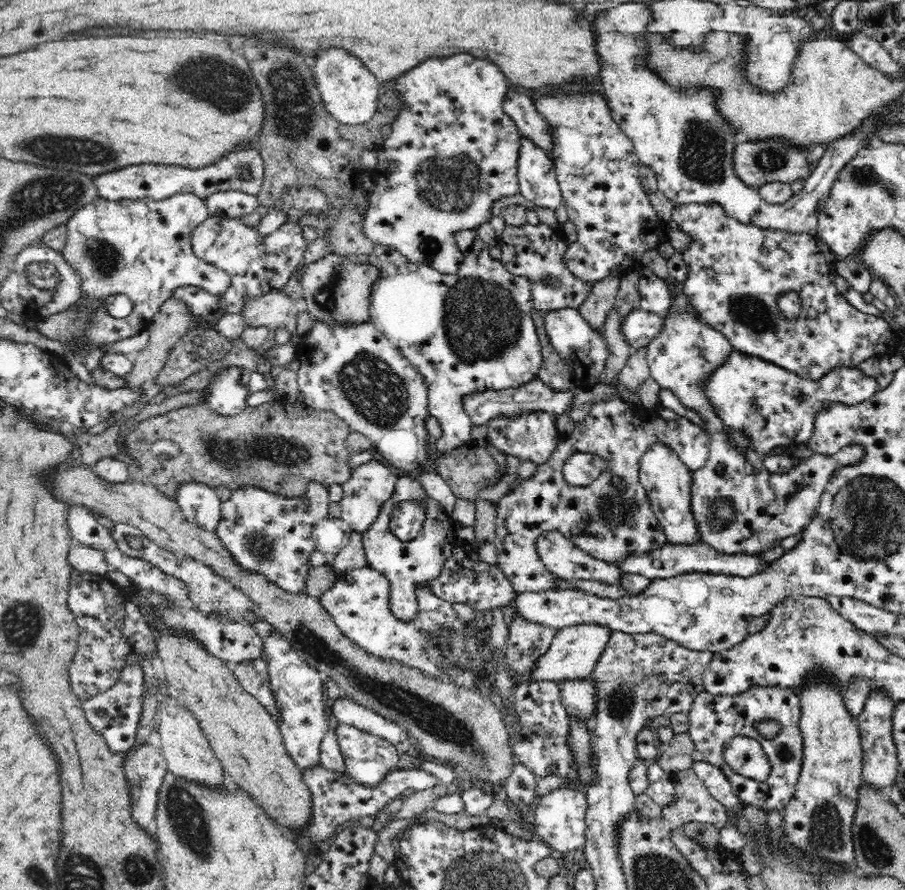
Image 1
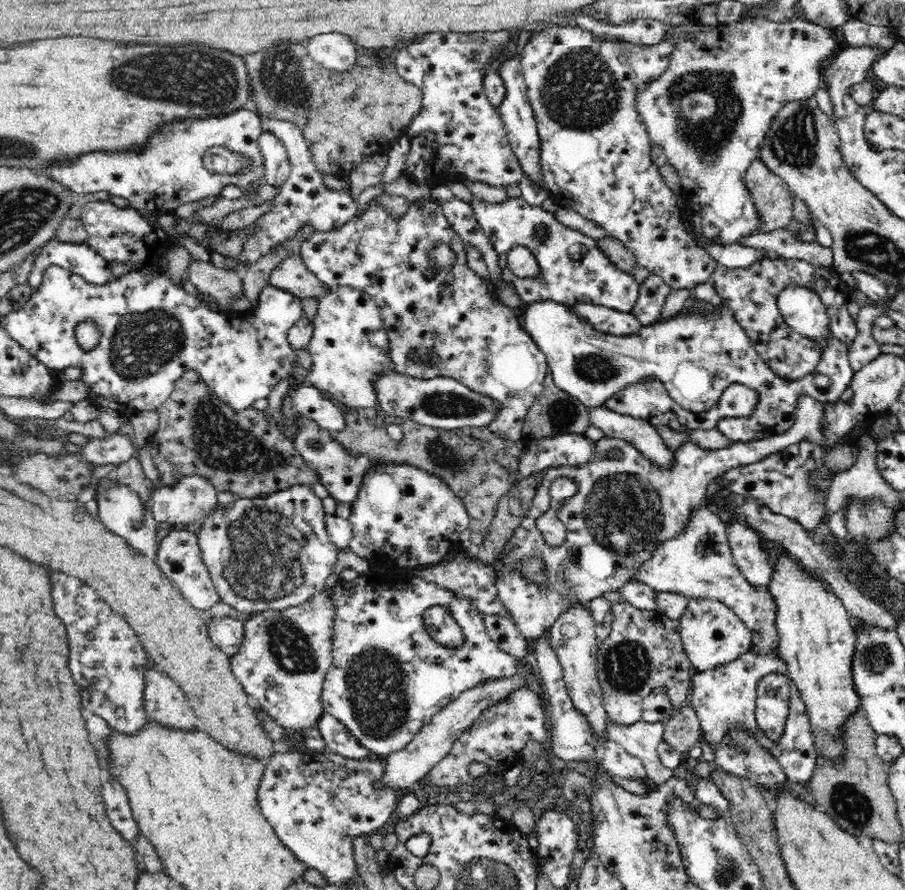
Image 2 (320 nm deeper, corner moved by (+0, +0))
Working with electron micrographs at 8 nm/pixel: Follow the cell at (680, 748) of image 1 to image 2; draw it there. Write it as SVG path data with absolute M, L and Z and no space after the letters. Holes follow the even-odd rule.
M688 704L665 721L663 740L686 759L690 750L702 744L698 717Z

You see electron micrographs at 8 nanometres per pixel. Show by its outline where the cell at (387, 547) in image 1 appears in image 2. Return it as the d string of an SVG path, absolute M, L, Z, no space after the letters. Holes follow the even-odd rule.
M406 465L374 467L367 474L360 496L351 506L348 518L352 530L349 548L370 563L420 568L442 561L448 554L462 549L460 534L469 528L469 514L464 502L440 478Z

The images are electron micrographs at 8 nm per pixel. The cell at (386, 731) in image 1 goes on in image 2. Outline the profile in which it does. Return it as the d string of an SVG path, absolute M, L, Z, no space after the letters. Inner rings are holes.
M371 563L367 575L360 574L352 581L338 582L337 585L332 588L330 592L329 600L334 608L334 616L332 616L332 644L330 652L332 655L332 666L328 669L324 692L322 695L323 710L324 712L331 714L335 719L346 725L346 728L356 736L356 739L360 741L362 746L369 748L371 752L377 755L391 755L397 753L399 750L405 748L406 745L410 745L410 742L414 740L416 733L428 724L430 718L442 710L448 702L452 702L458 694L482 684L484 681L489 681L492 679L504 678L512 676L514 672L517 672L515 656L511 654L506 654L502 649L494 642L485 631L485 622L483 617L476 612L471 607L471 603L468 600L458 600L458 598L453 598L452 594L440 589L436 584L426 583L426 580L422 580L418 577L410 577L408 580L399 580L398 578L391 578L389 581L384 578L383 573L385 573L385 564ZM431 605L448 605L454 613L454 619L463 629L463 634L465 636L465 641L460 648L457 649L447 649L432 641L428 637L428 633L424 630L424 625L422 624L422 612L426 611L427 607Z

